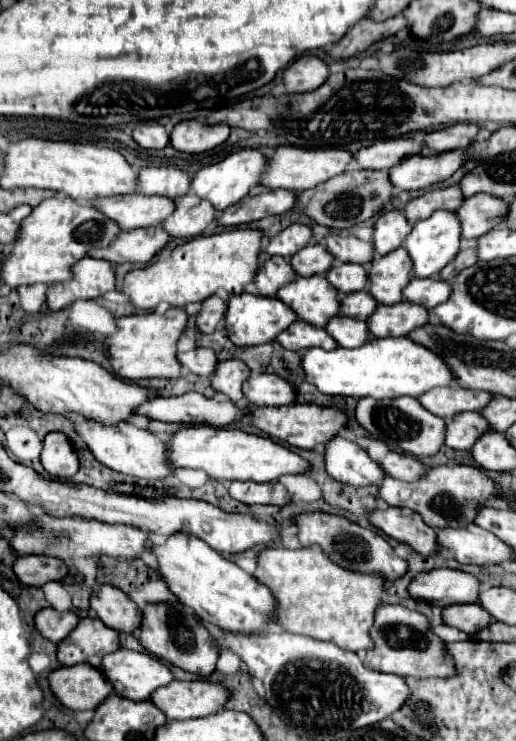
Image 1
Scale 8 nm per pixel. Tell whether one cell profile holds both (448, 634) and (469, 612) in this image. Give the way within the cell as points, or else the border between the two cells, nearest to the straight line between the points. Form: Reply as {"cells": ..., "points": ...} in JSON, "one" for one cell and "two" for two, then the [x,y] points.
{"cells":"two","points":[[443,624],[459,629],[460,631],[463,631],[464,633],[471,635],[472,637]]}

